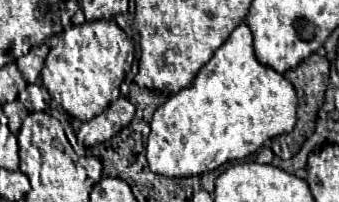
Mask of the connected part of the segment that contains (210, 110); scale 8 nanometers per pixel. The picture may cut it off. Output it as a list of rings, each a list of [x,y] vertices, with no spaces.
[[[241,23],[231,35],[229,39],[215,51],[215,55],[211,57],[211,61],[197,73],[193,85],[189,89],[183,89],[175,95],[171,95],[153,115],[153,121],[151,121],[151,135],[147,139],[147,161],[149,161],[149,169],[157,175],[165,175],[165,177],[193,177],[193,175],[201,175],[201,173],[207,173],[207,171],[213,171],[217,169],[219,165],[227,163],[227,161],[233,161],[233,159],[243,159],[251,153],[255,153],[267,139],[275,137],[275,135],[281,135],[281,133],[289,133],[295,125],[295,109],[297,109],[297,95],[295,95],[295,89],[291,87],[291,83],[287,83],[287,79],[273,71],[271,67],[267,65],[261,65],[255,57],[255,51],[253,51],[253,37],[251,37],[251,29]]]

